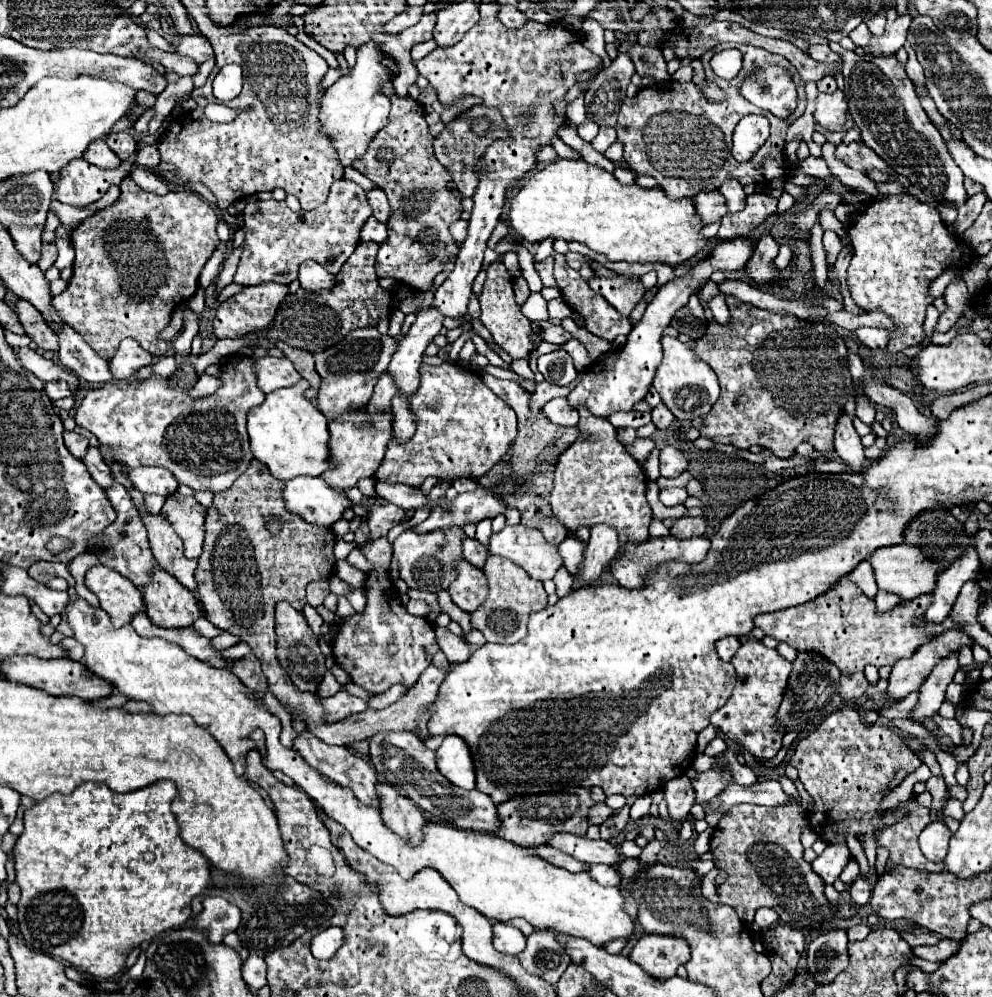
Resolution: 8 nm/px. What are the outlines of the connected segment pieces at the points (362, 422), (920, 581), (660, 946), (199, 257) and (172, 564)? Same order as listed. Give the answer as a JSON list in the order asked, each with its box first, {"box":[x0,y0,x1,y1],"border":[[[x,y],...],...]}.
[{"box":[321,409,391,493],"border":[[[365,409],[353,411],[347,419],[335,419],[329,423],[329,467],[321,479],[337,493],[347,493],[363,477],[373,477],[391,435],[391,417],[379,415],[379,419],[367,419]]]},{"box":[869,545,935,601],"border":[[[891,545],[891,547],[879,547],[869,555],[869,563],[875,573],[877,587],[887,593],[899,595],[903,601],[911,601],[921,593],[931,593],[935,589],[935,563],[927,561],[919,547],[915,545]]]},{"box":[629,935,689,979],"border":[[[643,935],[633,947],[629,959],[655,979],[669,979],[679,965],[689,959],[689,947],[683,939],[669,939],[665,935]]]},{"box":[53,177,219,359],"border":[[[127,177],[119,189],[121,195],[113,205],[99,209],[71,231],[71,243],[77,255],[73,277],[69,287],[61,295],[53,297],[53,307],[57,315],[79,335],[83,335],[83,339],[103,359],[111,359],[123,337],[135,339],[151,355],[165,355],[167,343],[157,341],[155,335],[163,329],[163,325],[169,325],[173,309],[189,301],[199,289],[199,273],[219,245],[215,231],[219,217],[203,197],[187,189],[155,195],[143,191]]]},{"box":[111,467,203,605],"border":[[[111,467],[111,471],[113,471],[115,481],[129,489],[129,493],[133,497],[133,503],[139,507],[139,513],[141,513],[143,523],[147,527],[149,545],[151,545],[155,561],[169,575],[173,575],[183,587],[187,587],[193,593],[193,597],[199,601],[199,605],[203,605],[201,597],[199,597],[199,591],[197,591],[197,581],[195,581],[197,559],[187,559],[183,555],[183,541],[173,531],[171,523],[167,519],[163,519],[161,515],[147,515],[145,509],[143,509],[143,495],[139,495],[139,491],[131,491],[131,483],[127,483],[127,479],[123,479],[123,475],[119,475],[113,467]]]}]

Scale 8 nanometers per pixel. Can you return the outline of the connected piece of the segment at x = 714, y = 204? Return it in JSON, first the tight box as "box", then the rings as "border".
{"box":[693,191,727,225],"border":[[[719,191],[697,193],[693,197],[693,207],[695,207],[697,215],[701,217],[703,225],[717,223],[727,213],[727,207],[723,203],[723,195],[719,195]]]}

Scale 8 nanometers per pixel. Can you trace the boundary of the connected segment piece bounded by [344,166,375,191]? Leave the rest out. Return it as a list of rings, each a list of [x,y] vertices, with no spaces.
[[[348,166],[344,169],[344,178],[359,184],[365,191],[370,191],[375,187],[371,180],[354,169],[352,166]]]

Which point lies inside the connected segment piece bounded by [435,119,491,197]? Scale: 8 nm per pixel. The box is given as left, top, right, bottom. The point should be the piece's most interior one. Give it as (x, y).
(457, 148)

